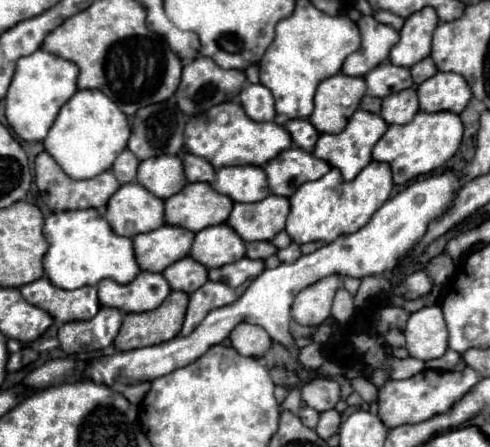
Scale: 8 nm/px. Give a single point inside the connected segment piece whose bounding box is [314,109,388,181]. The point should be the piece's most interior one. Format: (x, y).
(350, 151)

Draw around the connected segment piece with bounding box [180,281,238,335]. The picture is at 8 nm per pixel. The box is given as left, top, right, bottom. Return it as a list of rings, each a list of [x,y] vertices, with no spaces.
[[[208,281],[204,283],[198,291],[194,291],[190,295],[190,305],[188,305],[188,313],[186,313],[186,321],[184,327],[180,331],[180,335],[188,335],[194,327],[198,327],[202,323],[202,319],[218,307],[230,305],[234,303],[238,297],[234,293],[232,287],[226,287],[220,281]]]

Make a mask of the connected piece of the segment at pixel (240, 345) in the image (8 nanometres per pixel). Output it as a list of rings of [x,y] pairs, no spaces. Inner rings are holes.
[[[240,323],[230,333],[230,341],[232,341],[232,347],[240,355],[254,357],[254,359],[262,359],[268,353],[268,349],[272,347],[270,335],[262,327],[248,325],[248,323]]]

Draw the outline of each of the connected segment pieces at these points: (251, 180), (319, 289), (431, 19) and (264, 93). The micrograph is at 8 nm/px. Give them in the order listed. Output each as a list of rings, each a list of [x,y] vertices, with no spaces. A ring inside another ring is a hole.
[[[256,165],[222,167],[218,169],[212,187],[222,195],[230,195],[236,203],[256,203],[270,195],[266,173]]]
[[[330,275],[300,291],[292,303],[292,319],[300,325],[322,325],[330,315],[332,297],[338,287],[340,277]]]
[[[424,7],[422,11],[410,15],[400,31],[400,41],[390,51],[390,61],[400,67],[412,67],[414,63],[430,55],[432,33],[438,25],[438,15],[434,7]]]
[[[246,85],[240,93],[240,103],[246,115],[254,121],[274,121],[274,97],[264,85]]]

